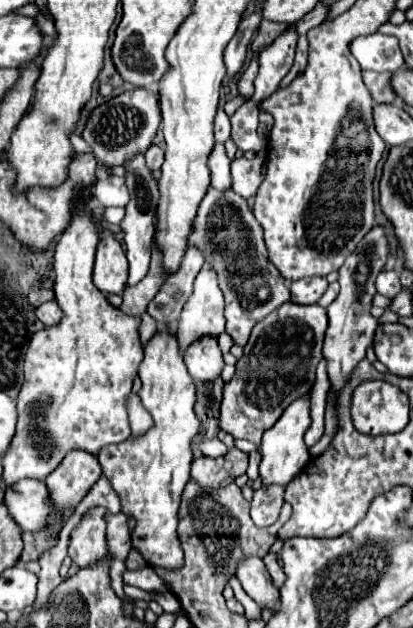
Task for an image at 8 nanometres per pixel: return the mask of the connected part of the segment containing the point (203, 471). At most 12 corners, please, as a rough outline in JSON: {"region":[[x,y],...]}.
{"region":[[247,454],[201,456],[191,478],[205,488],[229,486],[247,470]]}

